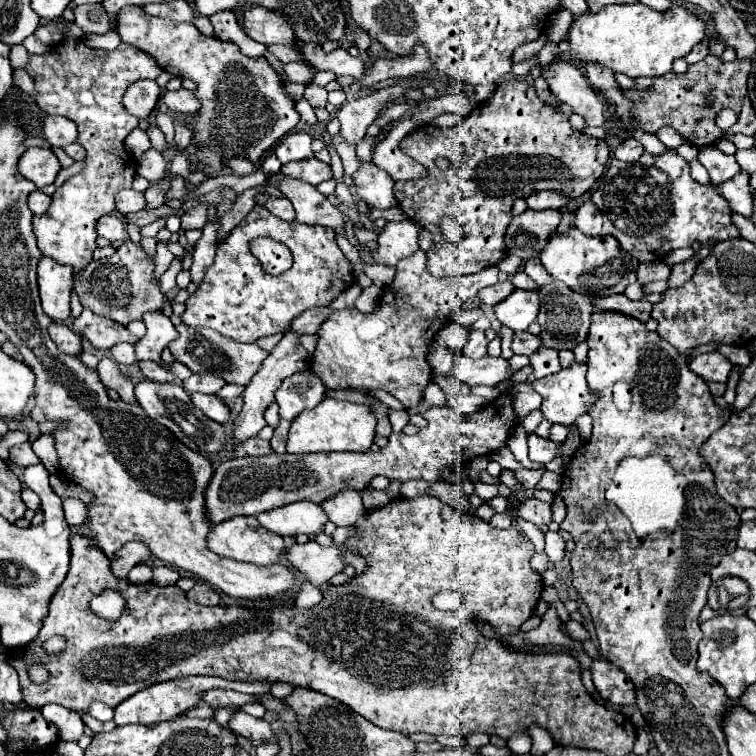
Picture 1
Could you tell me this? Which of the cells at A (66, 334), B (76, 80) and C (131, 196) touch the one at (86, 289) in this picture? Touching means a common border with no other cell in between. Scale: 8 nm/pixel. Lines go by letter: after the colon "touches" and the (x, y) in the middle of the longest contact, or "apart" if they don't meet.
A: apart
B: touches (84, 267)
C: apart

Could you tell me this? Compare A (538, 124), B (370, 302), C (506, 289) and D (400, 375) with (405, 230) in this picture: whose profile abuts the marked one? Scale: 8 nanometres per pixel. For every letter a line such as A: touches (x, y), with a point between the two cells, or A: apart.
A: touches (413, 221)
B: apart
C: apart
D: touches (406, 257)

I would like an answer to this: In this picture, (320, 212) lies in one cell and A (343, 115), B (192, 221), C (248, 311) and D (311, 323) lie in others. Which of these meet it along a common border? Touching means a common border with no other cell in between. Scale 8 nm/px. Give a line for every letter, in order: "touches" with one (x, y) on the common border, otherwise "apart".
A: apart
B: apart
C: touches (315, 224)
D: apart

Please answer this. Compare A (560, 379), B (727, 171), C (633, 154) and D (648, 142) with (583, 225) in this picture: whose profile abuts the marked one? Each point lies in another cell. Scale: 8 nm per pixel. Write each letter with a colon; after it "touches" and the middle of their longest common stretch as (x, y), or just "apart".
A: apart
B: apart
C: apart
D: apart

